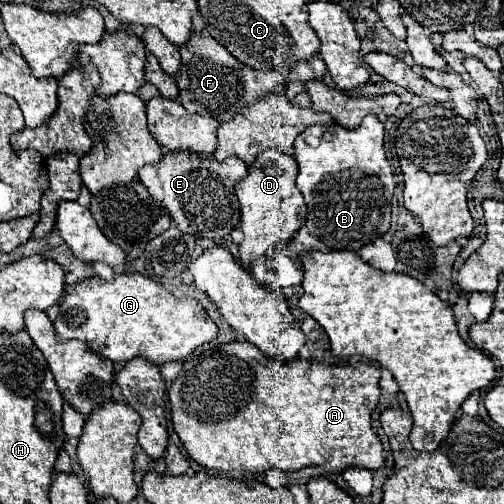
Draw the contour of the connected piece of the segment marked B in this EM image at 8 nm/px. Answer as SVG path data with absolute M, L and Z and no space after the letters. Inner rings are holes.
M366 116L356 130L344 130L338 124L306 128L294 142L294 158L298 162L296 186L308 206L306 228L312 236L332 250L358 252L362 246L382 238L388 232L394 180L392 168L384 154L384 126L376 116Z

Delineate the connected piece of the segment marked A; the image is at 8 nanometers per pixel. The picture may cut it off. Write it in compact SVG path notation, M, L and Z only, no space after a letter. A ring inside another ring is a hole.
M230 342L216 348L200 348L186 362L182 376L178 376L168 392L172 406L174 432L182 440L186 452L200 466L220 474L250 472L260 474L270 468L302 470L306 466L322 466L328 472L340 474L346 468L380 470L384 464L382 442L372 432L372 410L380 398L380 368L368 362L356 364L312 364L300 358L292 362L278 362L260 354L250 342ZM232 360L246 364L232 368Z

